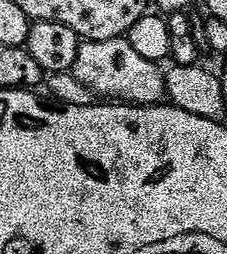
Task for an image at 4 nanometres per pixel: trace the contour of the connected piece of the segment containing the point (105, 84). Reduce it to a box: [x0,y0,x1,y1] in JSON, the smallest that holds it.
[71,37,167,105]

